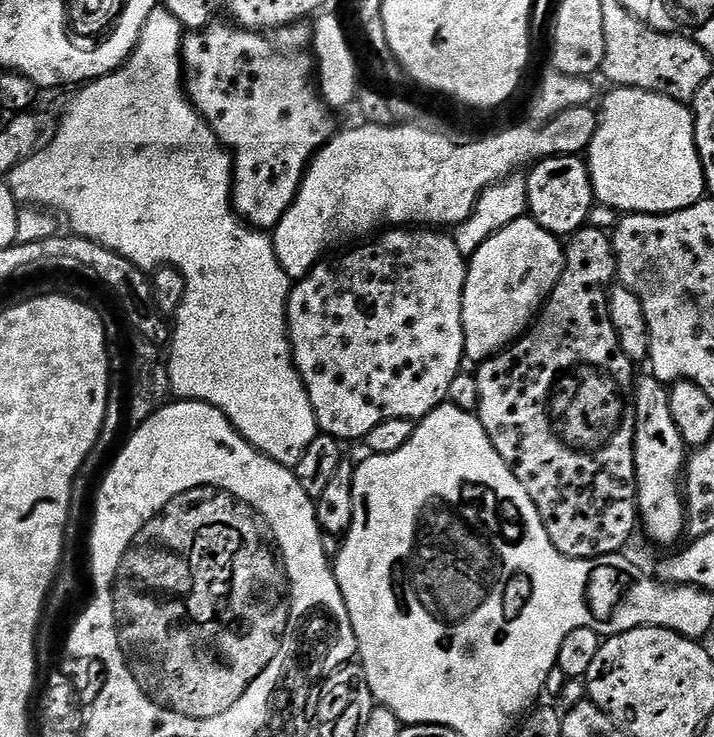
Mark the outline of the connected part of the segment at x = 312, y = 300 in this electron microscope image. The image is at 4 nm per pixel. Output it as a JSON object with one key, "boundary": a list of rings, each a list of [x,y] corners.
{"boundary":[[[404,226],[385,231],[380,234],[385,234],[385,236],[377,235],[371,242],[364,242],[353,247],[348,250],[353,250],[353,252],[348,252],[345,256],[338,257],[337,260],[329,259],[327,262],[315,264],[310,270],[310,274],[306,274],[301,280],[297,280],[291,285],[288,293],[288,341],[292,343],[292,361],[295,362],[296,369],[300,372],[300,381],[303,382],[306,394],[312,403],[317,429],[323,435],[334,436],[341,442],[363,441],[385,420],[419,422],[449,399],[448,391],[451,390],[452,383],[455,382],[456,375],[460,372],[460,363],[465,363],[466,360],[462,298],[468,270],[466,258],[458,250],[455,239],[451,235],[443,236],[440,232],[443,231],[409,230]]]}

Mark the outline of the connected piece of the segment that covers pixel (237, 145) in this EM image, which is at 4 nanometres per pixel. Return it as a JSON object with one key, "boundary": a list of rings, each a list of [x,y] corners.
{"boundary":[[[213,22],[184,38],[182,68],[186,73],[187,95],[196,111],[207,120],[216,139],[234,157],[232,207],[245,224],[257,230],[275,229],[294,202],[312,157],[338,128],[332,117],[335,115],[314,91],[310,75],[314,68],[311,47],[312,28],[304,22],[275,29],[271,34],[254,32],[231,22]]]}

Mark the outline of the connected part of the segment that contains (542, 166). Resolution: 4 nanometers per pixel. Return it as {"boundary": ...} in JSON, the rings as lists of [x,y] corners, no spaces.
{"boundary":[[[548,156],[531,165],[526,176],[528,182],[527,215],[542,230],[561,238],[571,237],[589,223],[594,197],[587,159],[580,156]]]}

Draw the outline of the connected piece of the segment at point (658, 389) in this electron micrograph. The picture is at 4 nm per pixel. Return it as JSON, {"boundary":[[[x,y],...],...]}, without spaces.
{"boundary":[[[651,374],[641,375],[634,389],[636,401],[636,487],[638,520],[656,544],[672,544],[686,532],[686,501],[682,477],[686,471],[686,445],[670,414],[669,389]]]}

